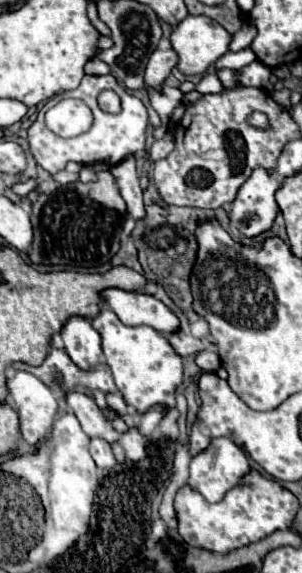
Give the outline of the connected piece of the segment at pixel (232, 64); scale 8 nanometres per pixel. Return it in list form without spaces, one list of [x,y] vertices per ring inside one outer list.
[[[249,48],[238,52],[228,52],[215,62],[215,71],[218,72],[221,68],[240,70],[254,60],[256,55]]]

